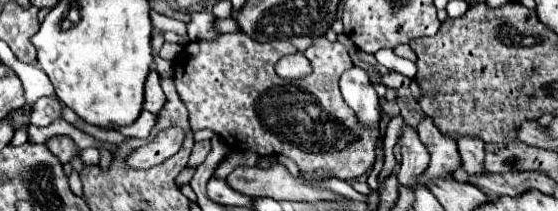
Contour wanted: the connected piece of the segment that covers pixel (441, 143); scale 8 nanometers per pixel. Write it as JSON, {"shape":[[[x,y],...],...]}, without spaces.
{"shape":[[[429,116],[423,118],[417,126],[417,132],[419,132],[421,142],[427,146],[429,154],[431,154],[429,168],[418,177],[419,183],[426,183],[455,172],[457,166],[461,164],[457,146],[451,138],[445,138],[441,134],[441,130],[437,130],[437,126],[433,126],[433,118],[429,118]]]}

